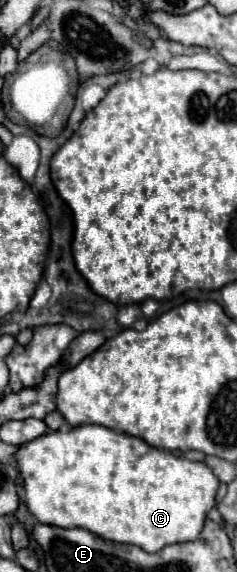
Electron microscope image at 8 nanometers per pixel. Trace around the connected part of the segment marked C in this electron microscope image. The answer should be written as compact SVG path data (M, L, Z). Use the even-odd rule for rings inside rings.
M78 426L78 428L70 428L70 430L58 430L58 432L50 432L44 434L24 446L18 448L16 452L16 462L18 462L18 470L26 482L26 506L28 510L36 516L36 520L40 524L48 524L48 526L58 526L58 528L84 528L104 540L112 540L112 542L120 542L120 544L134 544L146 552L158 552L168 544L176 544L176 542L192 542L200 536L204 522L206 522L206 514L216 506L216 492L220 486L220 480L216 480L214 472L210 466L206 466L204 462L192 462L188 458L182 456L174 456L172 452L166 450L158 450L148 446L144 440L136 438L136 436L128 436L128 434L120 434L114 432L106 426Z

